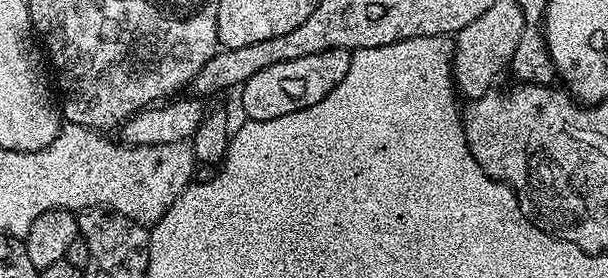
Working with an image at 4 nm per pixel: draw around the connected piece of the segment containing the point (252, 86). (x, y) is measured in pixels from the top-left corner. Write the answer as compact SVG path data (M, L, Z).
M347 50L315 52L315 56L299 56L299 60L271 64L271 68L255 72L255 76L251 76L251 80L247 80L239 90L244 117L251 122L275 120L275 116L287 116L287 112L299 112L311 108L311 104L319 104L319 100L323 100L323 96L327 96L343 76L347 76L350 57Z

